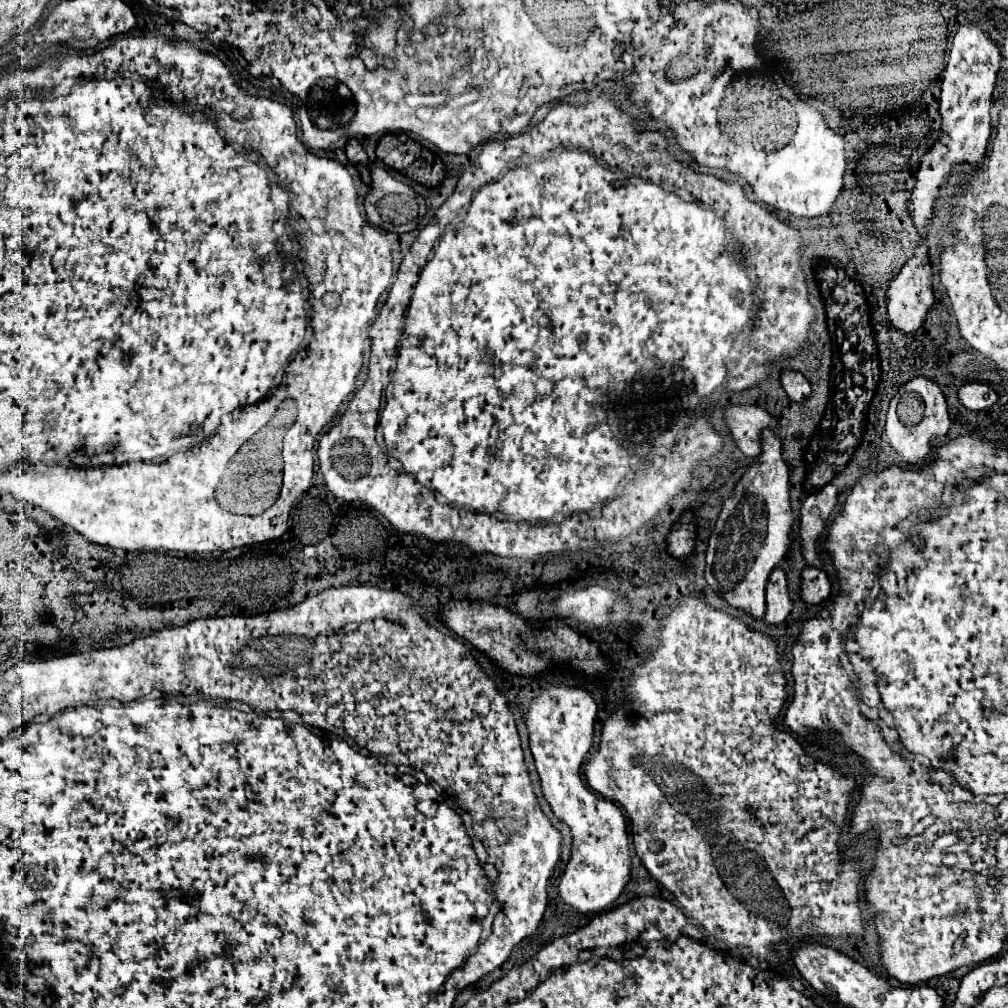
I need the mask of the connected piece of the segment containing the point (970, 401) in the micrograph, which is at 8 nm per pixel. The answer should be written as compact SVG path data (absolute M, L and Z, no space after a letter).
M967 383L959 389L959 401L973 411L981 411L991 407L997 401L997 393L983 383Z

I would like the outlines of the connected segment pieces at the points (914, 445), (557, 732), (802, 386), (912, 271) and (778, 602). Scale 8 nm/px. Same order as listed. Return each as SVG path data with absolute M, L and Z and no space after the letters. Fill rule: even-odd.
M913 377L907 381L895 397L889 403L889 413L887 413L887 425L885 433L889 437L891 447L911 465L917 465L921 459L925 459L937 445L945 441L945 435L949 431L951 419L947 411L947 401L939 385L927 377ZM919 397L921 397L921 409L919 409Z
M545 685L531 701L527 713L529 747L541 777L541 789L557 819L571 829L571 859L559 883L561 899L577 911L591 915L611 907L629 881L629 837L621 809L591 793L581 777L581 763L593 747L593 725L597 705L585 689Z
M783 369L783 371L781 371L781 387L783 387L785 393L787 393L793 401L797 401L797 403L801 403L803 399L807 399L807 397L811 395L811 385L809 385L809 381L803 377L803 373L799 373L799 371Z
M923 243L915 247L913 257L901 267L899 275L895 275L889 283L889 289L885 293L885 303L887 303L887 327L899 331L899 333L915 333L927 319L929 309L935 303L933 297L933 269L929 261L929 247Z
M777 567L771 575L771 579L767 579L765 599L767 599L767 611L765 611L763 621L767 625L777 625L777 623L785 621L785 617L793 609L793 603L791 603L789 593L787 593L787 579L785 579L783 569Z

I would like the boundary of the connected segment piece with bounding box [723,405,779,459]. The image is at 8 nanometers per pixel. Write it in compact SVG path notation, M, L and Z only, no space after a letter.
M729 405L723 413L723 421L735 439L735 445L751 459L761 453L761 431L765 427L779 429L777 421L765 409L755 405Z

